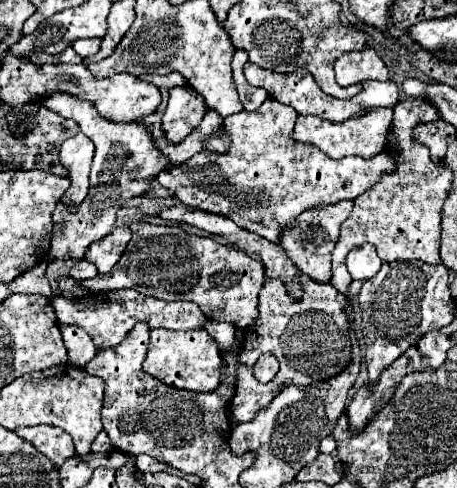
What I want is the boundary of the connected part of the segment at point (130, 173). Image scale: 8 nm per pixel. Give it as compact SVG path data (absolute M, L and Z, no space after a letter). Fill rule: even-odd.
M53 95L53 99L45 99L45 107L79 123L81 131L95 143L95 157L91 167L91 189L85 203L77 207L75 211L69 211L65 205L59 203L53 213L55 229L53 229L51 249L49 249L51 259L53 261L61 257L81 259L93 241L103 239L113 229L117 205L121 205L123 201L131 197L143 195L145 187L167 165L167 159L153 145L153 139L147 127L137 123L113 123L113 121L101 119L97 111L93 111L93 107L89 107L89 103L85 103L83 99L67 99L67 95Z

